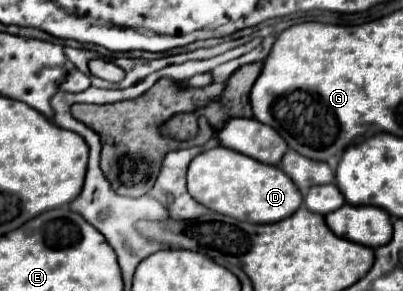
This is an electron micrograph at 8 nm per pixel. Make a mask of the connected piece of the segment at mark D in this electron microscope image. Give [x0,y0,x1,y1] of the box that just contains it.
[188,147,302,223]

